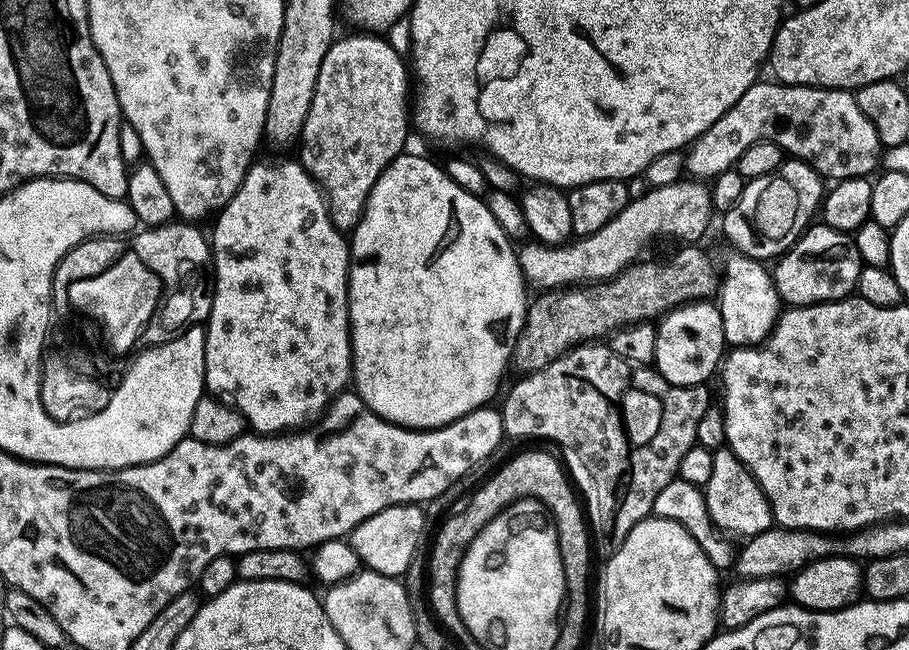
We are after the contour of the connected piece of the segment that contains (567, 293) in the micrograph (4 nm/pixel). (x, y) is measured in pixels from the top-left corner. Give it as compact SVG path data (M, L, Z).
M680 246L676 256L664 260L661 264L640 264L633 262L624 271L619 272L610 280L589 283L587 286L572 286L567 290L560 290L553 295L551 291L544 290L540 296L528 305L528 316L524 320L524 329L520 331L520 337L516 343L514 353L515 367L520 367L521 373L537 372L545 368L550 362L554 362L565 352L589 342L600 342L611 337L613 332L620 331L630 324L643 324L655 321L680 307L681 304L704 302L717 295L721 277L718 275L718 264L711 260L700 246Z

